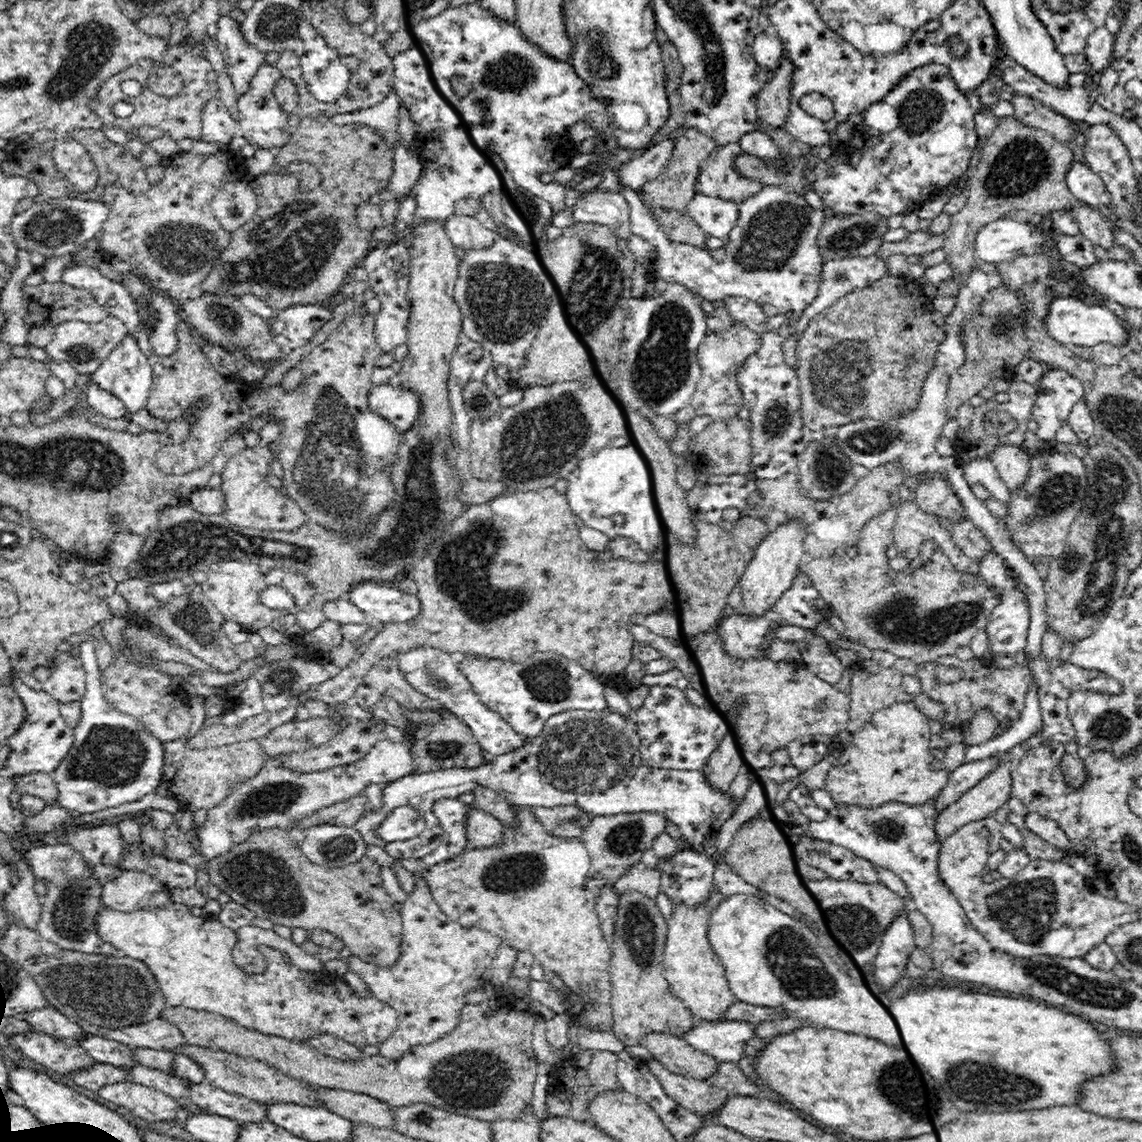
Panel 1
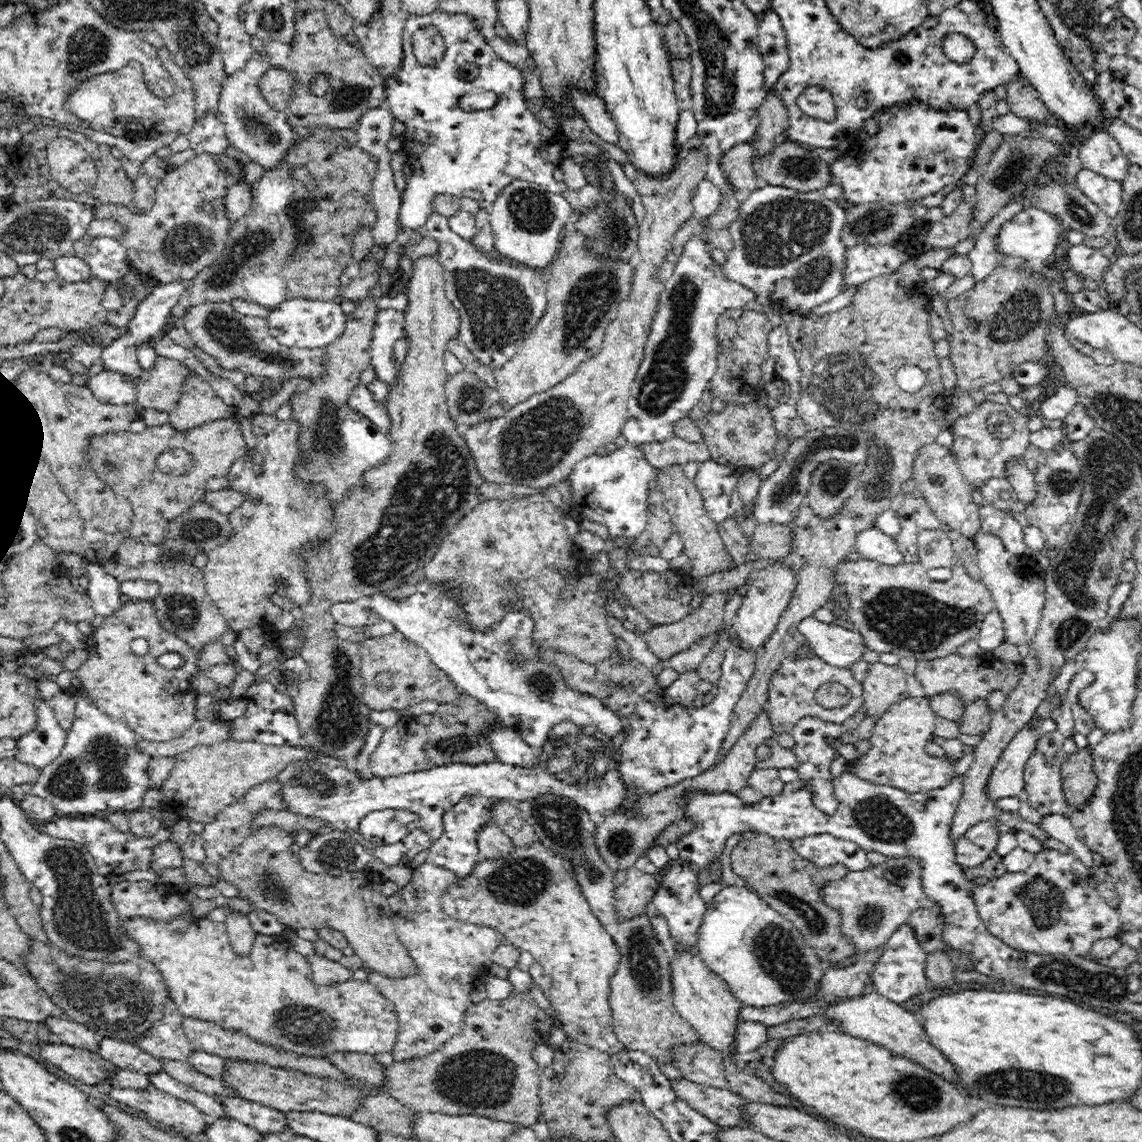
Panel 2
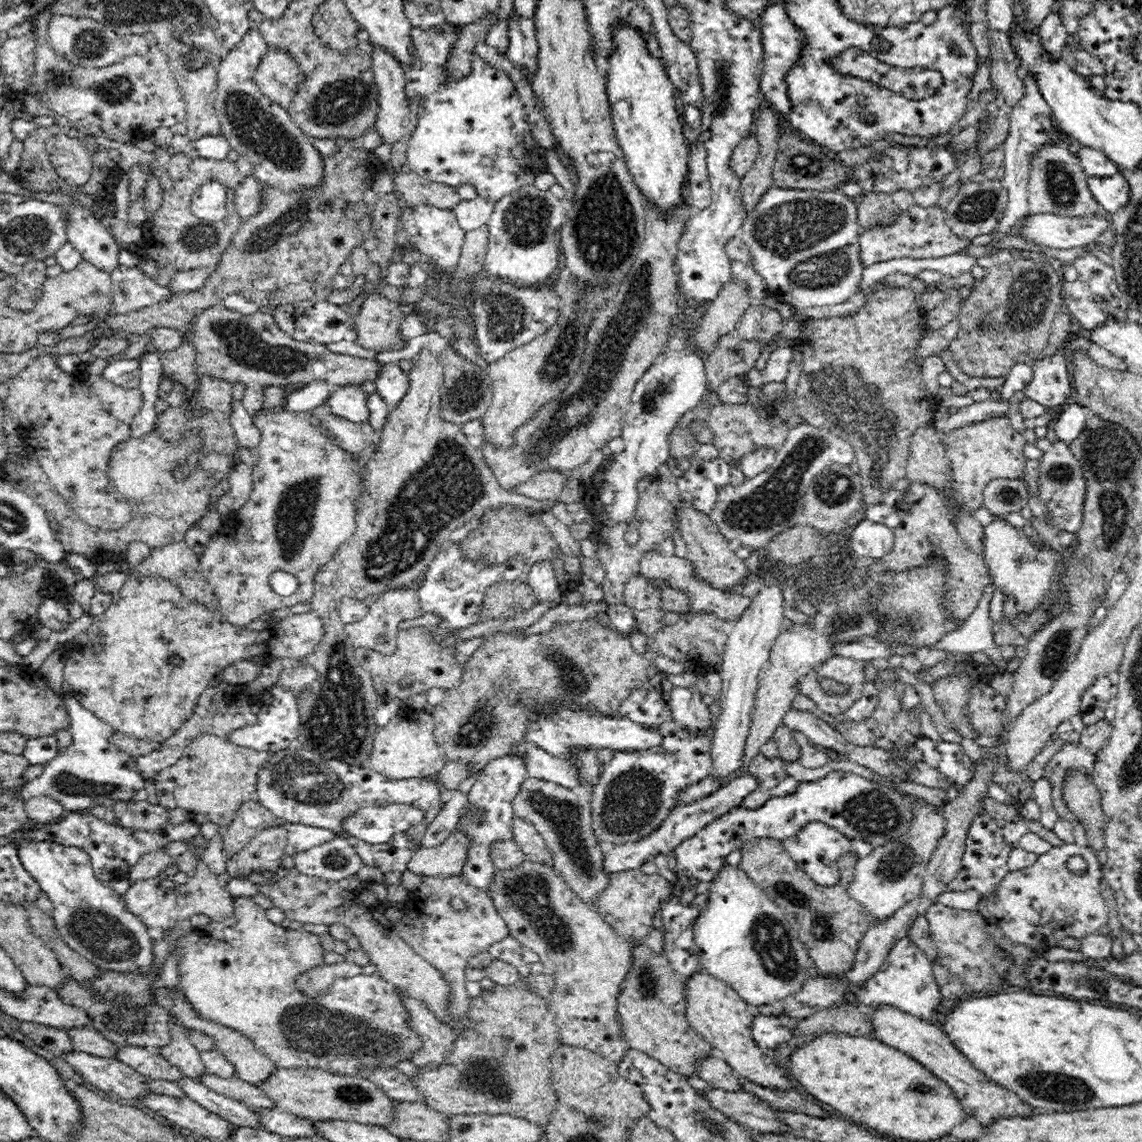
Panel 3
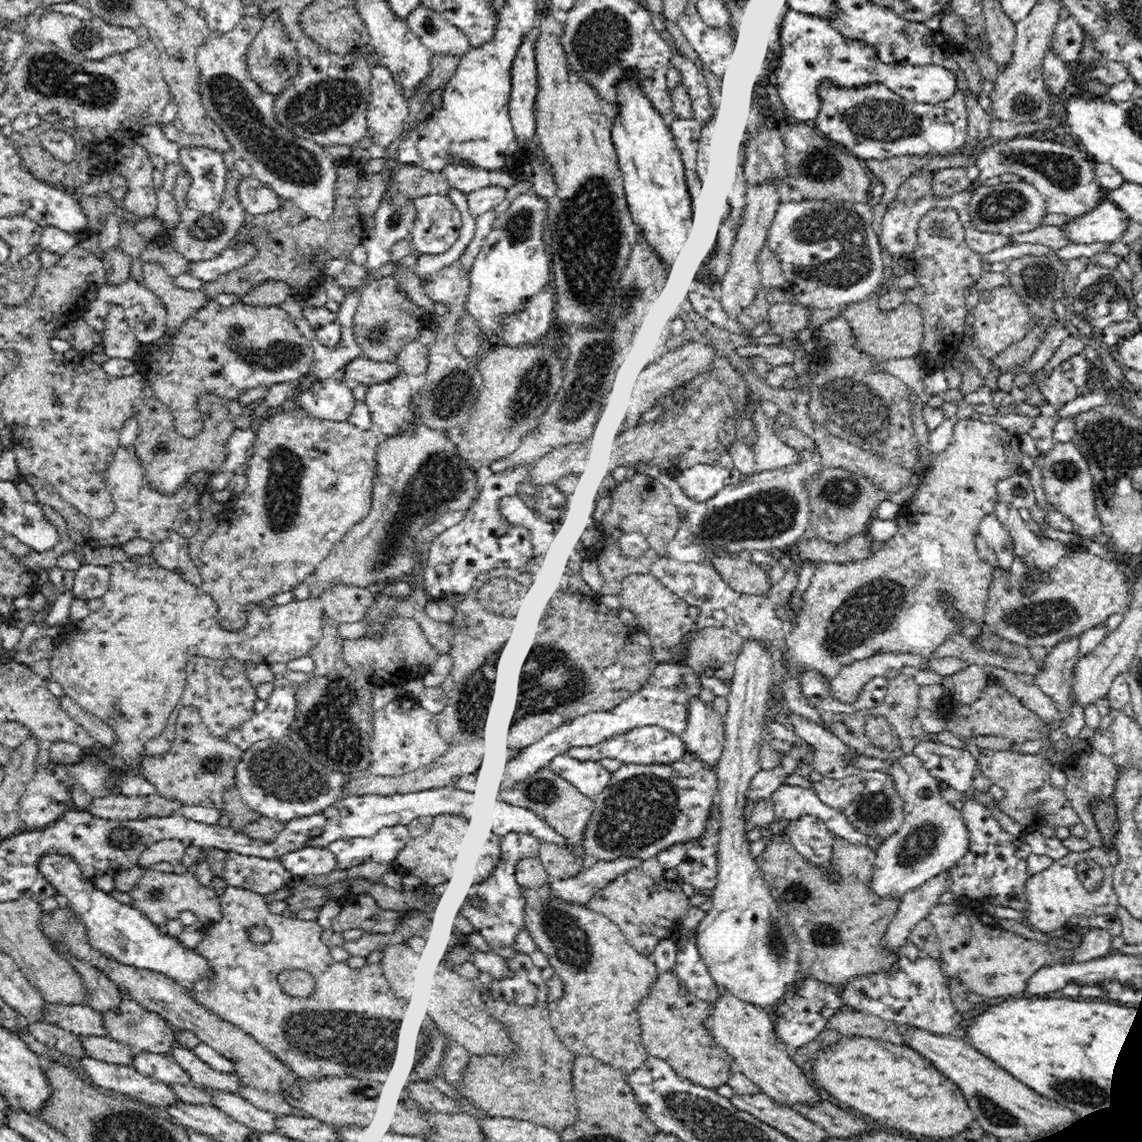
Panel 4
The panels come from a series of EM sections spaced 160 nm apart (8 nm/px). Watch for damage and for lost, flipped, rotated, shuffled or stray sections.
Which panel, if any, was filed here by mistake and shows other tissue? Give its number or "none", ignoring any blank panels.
none

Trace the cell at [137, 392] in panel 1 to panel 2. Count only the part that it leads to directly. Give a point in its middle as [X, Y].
[150, 321]

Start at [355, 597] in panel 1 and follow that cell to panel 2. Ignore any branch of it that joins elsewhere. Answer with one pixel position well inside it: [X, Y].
[532, 698]

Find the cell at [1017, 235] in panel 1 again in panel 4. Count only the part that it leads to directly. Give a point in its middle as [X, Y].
[1107, 222]

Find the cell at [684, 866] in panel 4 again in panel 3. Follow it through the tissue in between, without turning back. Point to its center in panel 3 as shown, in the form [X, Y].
[857, 807]

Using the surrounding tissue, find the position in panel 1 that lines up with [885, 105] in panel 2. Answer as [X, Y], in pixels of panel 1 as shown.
[882, 106]

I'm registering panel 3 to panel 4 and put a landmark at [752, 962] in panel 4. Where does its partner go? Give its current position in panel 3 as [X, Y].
[746, 960]

